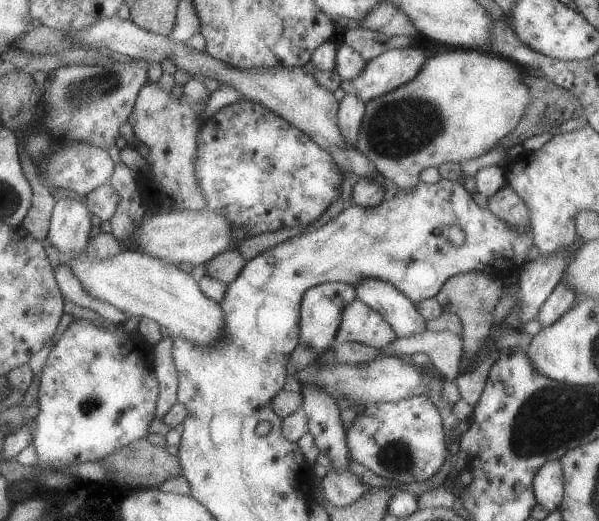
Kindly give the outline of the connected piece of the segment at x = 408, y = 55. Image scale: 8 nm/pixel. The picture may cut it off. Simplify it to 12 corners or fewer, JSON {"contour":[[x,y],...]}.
{"contour":[[392,49],[345,80],[347,95],[373,101],[413,81],[429,55]]}

